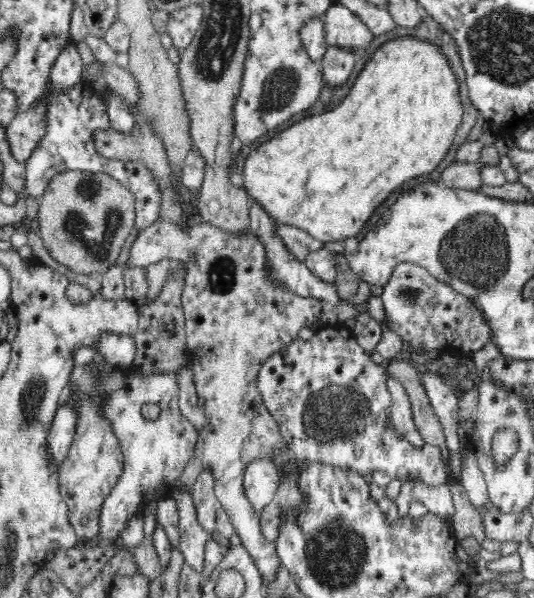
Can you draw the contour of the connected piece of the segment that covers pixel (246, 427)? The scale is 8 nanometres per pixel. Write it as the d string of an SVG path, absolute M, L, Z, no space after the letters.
M154 221L152 226L142 230L130 250L128 267L144 267L159 262L160 259L186 260L189 252L196 252L197 264L190 264L186 286L182 292L182 309L186 326L187 356L190 357L191 369L194 373L195 389L201 399L201 405L208 418L208 425L199 431L199 437L190 460L190 474L180 476L177 486L180 489L190 489L201 469L210 469L214 477L214 490L220 504L229 514L234 530L242 540L249 554L257 563L260 577L264 580L272 578L280 558L275 550L275 542L270 543L261 536L259 528L259 513L254 510L251 502L247 500L243 489L243 470L247 463L254 459L270 459L275 450L285 443L279 433L278 425L271 418L257 389L256 378L259 367L270 358L271 354L282 350L288 343L298 338L302 328L313 328L319 324L321 310L320 301L312 298L300 297L282 285L272 283L268 269L266 269L266 256L262 243L246 230L244 236L231 236L217 226L210 223L199 223L193 227L174 225L168 221Z

